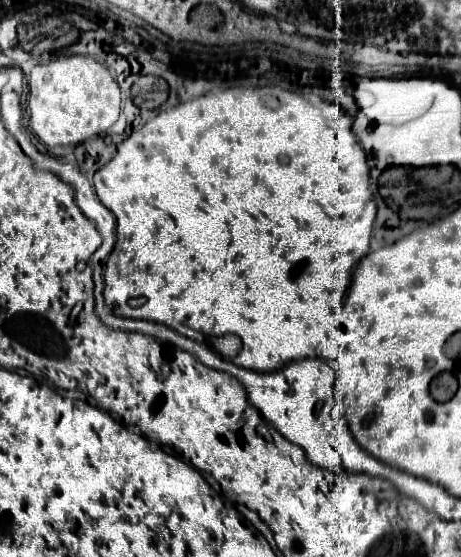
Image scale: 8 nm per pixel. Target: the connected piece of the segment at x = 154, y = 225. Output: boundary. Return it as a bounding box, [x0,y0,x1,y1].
[95,87,377,371]

